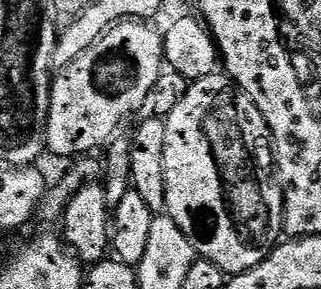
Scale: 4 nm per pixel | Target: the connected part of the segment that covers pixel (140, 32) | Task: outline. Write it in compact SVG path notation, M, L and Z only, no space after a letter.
M142 19L118 22L84 55L76 55L72 63L53 74L44 126L44 145L49 152L74 158L89 154L89 149L105 146L117 134L118 124L129 113L145 106L164 68L163 34L150 25Z

